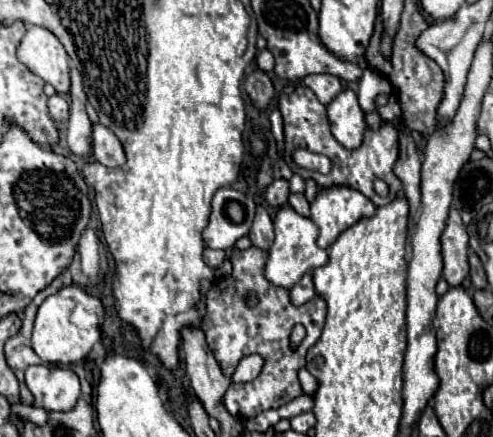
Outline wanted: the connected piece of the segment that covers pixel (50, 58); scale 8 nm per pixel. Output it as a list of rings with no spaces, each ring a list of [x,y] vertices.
[[[38,25],[28,27],[16,49],[16,55],[20,63],[50,83],[60,95],[70,91],[68,53],[54,33]]]

